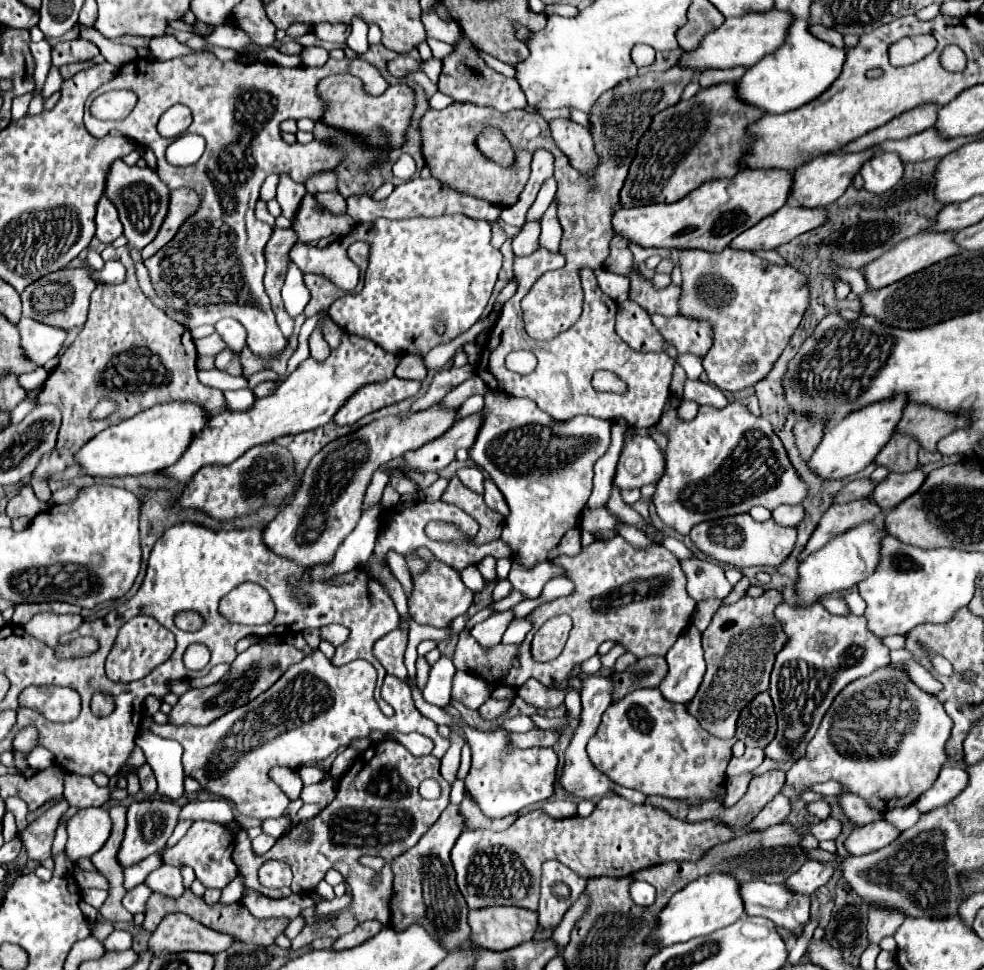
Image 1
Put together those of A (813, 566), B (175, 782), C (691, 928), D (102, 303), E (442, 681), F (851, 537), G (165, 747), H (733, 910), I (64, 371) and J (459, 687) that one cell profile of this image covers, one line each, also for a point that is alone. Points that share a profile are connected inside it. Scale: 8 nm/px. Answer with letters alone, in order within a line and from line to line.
A F
B G
C H
D I
E
J

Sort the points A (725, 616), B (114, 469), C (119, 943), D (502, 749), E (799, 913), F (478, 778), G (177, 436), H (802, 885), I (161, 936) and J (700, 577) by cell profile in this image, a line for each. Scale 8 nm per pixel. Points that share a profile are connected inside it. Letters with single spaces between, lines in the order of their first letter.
A
B G
C
D F
E
H
I
J

